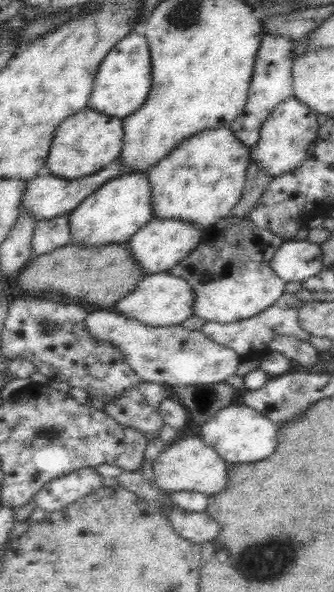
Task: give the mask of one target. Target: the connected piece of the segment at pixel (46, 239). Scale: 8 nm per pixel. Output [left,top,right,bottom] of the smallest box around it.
[30,215,70,256]

